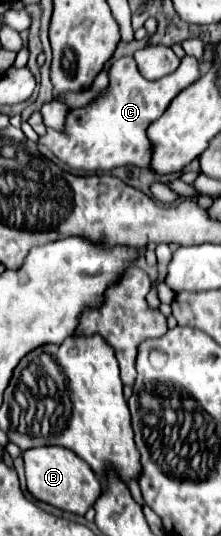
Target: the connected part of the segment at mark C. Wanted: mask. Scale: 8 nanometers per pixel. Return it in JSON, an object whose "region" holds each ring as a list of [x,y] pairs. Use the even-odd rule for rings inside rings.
{"region":[[[124,56],[116,60],[110,68],[110,86],[108,94],[98,98],[86,108],[70,110],[66,120],[66,132],[48,130],[38,142],[44,144],[60,162],[68,164],[74,170],[112,170],[118,166],[140,166],[148,168],[152,158],[152,144],[146,134],[148,126],[158,120],[172,98],[180,94],[186,86],[200,78],[198,60],[192,56],[184,56],[182,64],[176,72],[160,78],[160,80],[146,80],[136,68],[132,56]]]}

